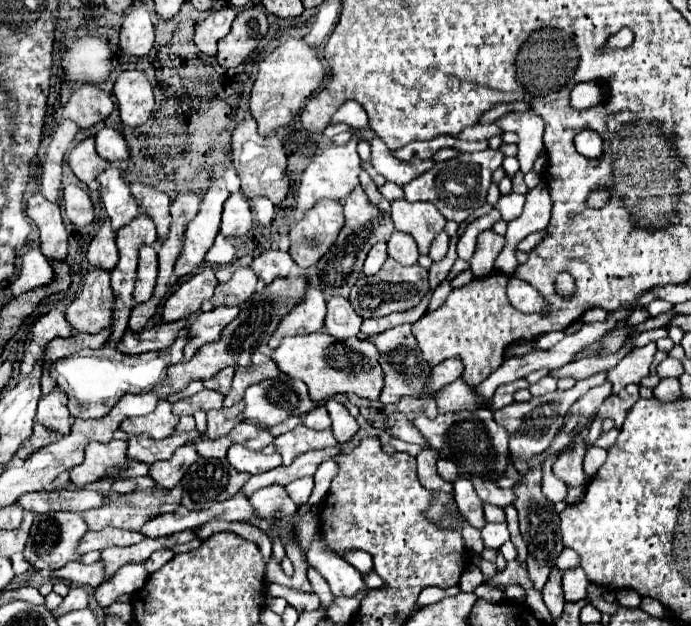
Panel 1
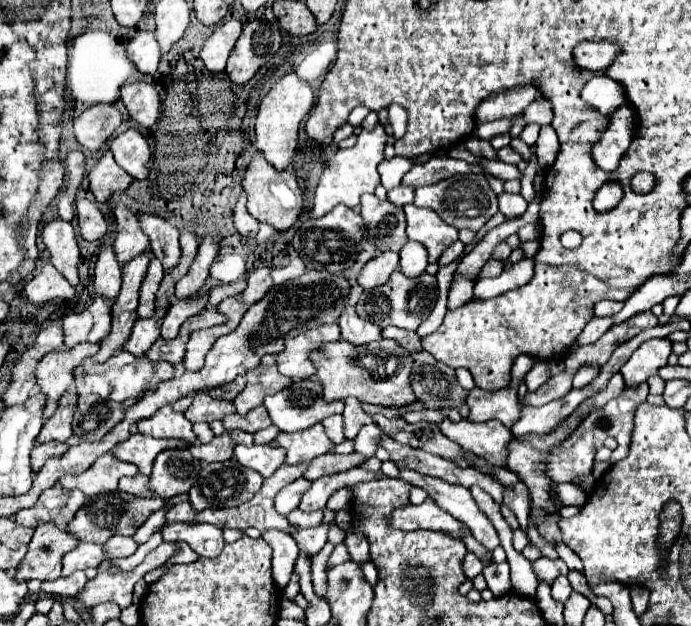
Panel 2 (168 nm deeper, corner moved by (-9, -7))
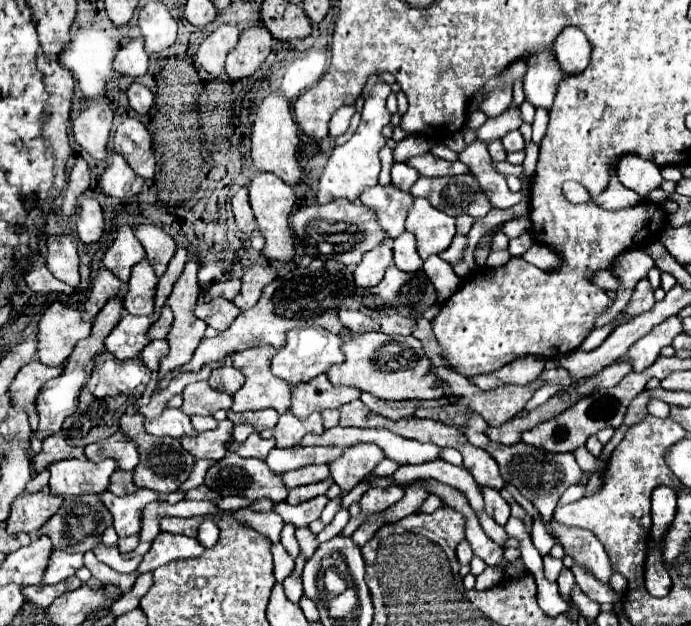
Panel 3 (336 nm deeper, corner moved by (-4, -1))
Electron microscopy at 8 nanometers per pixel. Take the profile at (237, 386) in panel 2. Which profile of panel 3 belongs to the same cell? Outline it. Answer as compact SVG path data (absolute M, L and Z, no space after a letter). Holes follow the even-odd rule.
M228 361L216 369L212 369L208 385L212 389L224 391L228 395L234 395L242 385L244 385L244 375L240 371L236 371Z

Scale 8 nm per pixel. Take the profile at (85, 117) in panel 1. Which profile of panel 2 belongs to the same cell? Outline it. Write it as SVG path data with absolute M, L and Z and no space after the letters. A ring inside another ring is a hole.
M93 105L75 119L75 137L89 149L99 151L121 125L121 113L113 105Z

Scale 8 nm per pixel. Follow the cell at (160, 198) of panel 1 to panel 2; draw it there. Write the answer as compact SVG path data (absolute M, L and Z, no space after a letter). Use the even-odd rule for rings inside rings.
M141 215L139 223L151 241L149 243L151 253L163 263L165 271L171 271L179 263L179 257L181 257L179 229L173 223L153 215Z

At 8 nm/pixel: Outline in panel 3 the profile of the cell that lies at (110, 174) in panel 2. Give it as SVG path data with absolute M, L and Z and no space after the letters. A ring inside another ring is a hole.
M118 153L110 155L104 173L98 177L100 191L110 197L118 197L118 199L140 193L142 185L144 185L144 179L136 175L130 169L130 165L126 165L124 157Z

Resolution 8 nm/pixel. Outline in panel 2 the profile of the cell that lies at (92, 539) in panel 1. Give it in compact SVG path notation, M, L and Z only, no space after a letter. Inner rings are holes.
M79 543L73 551L69 551L63 557L63 573L61 577L69 577L77 569L87 569L87 567L97 567L105 559L103 547L93 545L93 543Z

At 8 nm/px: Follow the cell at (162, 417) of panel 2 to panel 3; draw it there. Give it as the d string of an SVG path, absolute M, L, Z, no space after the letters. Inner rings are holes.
M166 407L158 419L146 419L144 427L152 435L168 435L168 437L184 437L184 435L194 435L194 427L190 423L190 417L182 413L180 409L170 409Z

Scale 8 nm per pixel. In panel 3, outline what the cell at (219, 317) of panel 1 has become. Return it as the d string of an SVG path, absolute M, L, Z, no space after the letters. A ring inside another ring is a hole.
M192 255L190 261L188 261L186 267L184 267L180 279L174 283L174 289L172 289L170 297L168 297L168 305L170 305L172 313L174 313L174 323L172 323L170 333L168 333L170 353L160 361L160 377L164 377L168 371L172 371L172 369L176 369L176 367L182 367L182 365L190 363L190 359L192 359L192 355L194 355L194 351L196 351L200 339L204 337L204 333L206 333L206 329L208 329L208 325L206 325L202 319L194 317L193 312L194 306L201 293L197 279L198 267L200 267L198 255Z

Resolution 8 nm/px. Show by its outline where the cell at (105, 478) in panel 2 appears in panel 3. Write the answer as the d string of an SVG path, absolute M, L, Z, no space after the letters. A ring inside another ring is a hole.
M78 457L78 459L66 459L66 461L56 461L48 467L50 471L50 491L54 495L82 495L82 493L102 493L110 485L112 473L118 469L118 463L114 459L104 459L104 461L90 461L88 457Z

